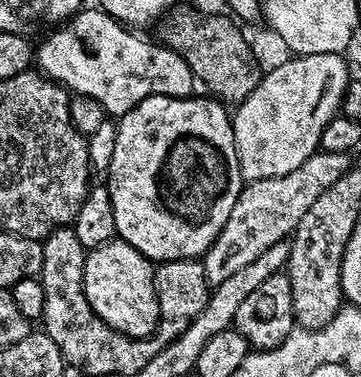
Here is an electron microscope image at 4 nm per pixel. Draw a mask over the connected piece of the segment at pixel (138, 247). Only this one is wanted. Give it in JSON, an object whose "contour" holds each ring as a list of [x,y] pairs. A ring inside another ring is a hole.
{"contour":[[[211,96],[200,97],[147,97],[142,99],[123,117],[119,118],[114,139],[114,159],[110,159],[110,167],[106,174],[106,184],[110,191],[110,203],[114,203],[114,223],[116,224],[116,237],[123,244],[139,253],[141,258],[152,263],[173,261],[174,259],[203,258],[206,252],[218,239],[218,231],[226,227],[226,219],[230,219],[230,211],[234,211],[234,203],[238,203],[238,195],[242,188],[242,178],[238,167],[238,151],[234,147],[234,131],[229,110],[219,100]]]}

